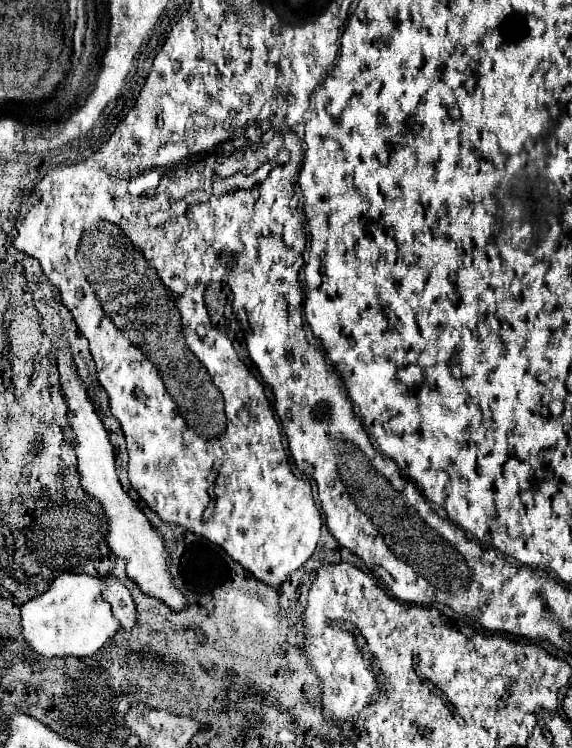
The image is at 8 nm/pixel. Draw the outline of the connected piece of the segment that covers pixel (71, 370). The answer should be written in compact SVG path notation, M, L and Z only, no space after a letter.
M62 346L58 350L56 362L58 362L58 370L60 370L60 384L64 388L64 398L68 402L70 426L76 434L76 456L78 456L80 482L82 482L84 490L104 506L104 512L108 516L108 546L110 546L110 550L116 556L128 560L126 574L140 586L140 590L144 594L162 600L166 606L170 606L176 612L186 610L188 600L184 598L184 594L180 590L174 590L172 576L168 570L168 554L164 550L160 534L150 526L144 512L138 510L136 502L122 490L122 484L120 484L120 480L116 476L116 468L114 468L114 448L108 440L108 434L106 434L98 414L94 412L90 398L86 396L86 388L80 382L76 368L72 366L72 354L70 354L68 346Z

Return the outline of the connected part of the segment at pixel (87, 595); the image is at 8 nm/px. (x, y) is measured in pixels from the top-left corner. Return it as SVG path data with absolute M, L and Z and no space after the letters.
M62 574L50 588L28 602L22 610L22 634L30 648L46 658L54 656L92 656L120 628L104 600L104 580L88 574Z

